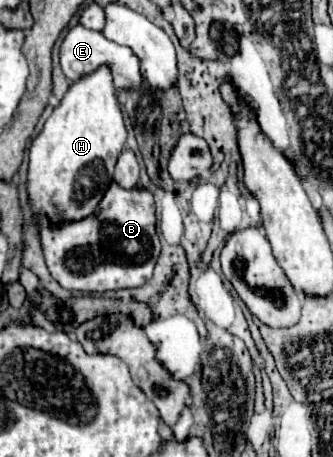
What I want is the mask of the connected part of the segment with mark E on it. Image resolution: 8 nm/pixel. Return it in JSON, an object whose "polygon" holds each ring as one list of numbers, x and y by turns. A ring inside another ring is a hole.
{"polygon":[[76,24,74,28,68,30,68,34,64,36,62,40,62,46,60,46,60,66,62,66,62,72,68,80,78,80,82,78,84,74,90,74,94,72,98,66,102,64,110,64,112,66,112,74,114,74,114,84,120,90,124,88,138,88,140,82,142,82,142,74,140,74,140,62,138,58,132,54,130,48,126,46,120,46,116,42,110,42,106,40,100,32,96,30,88,30,80,24]]}

